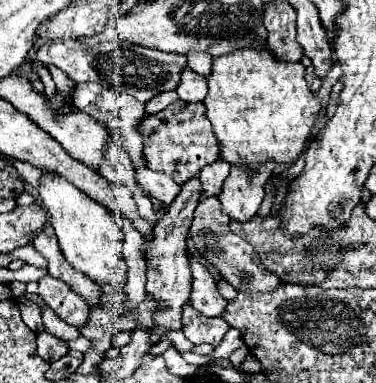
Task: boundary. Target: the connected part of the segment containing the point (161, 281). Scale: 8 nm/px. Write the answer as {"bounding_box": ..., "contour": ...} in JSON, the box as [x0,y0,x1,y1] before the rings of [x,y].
{"bounding_box":[146,176,202,342],"contour":[[[198,176],[190,178],[180,194],[174,198],[174,202],[166,208],[164,218],[158,220],[158,224],[154,226],[154,234],[150,240],[150,252],[148,252],[148,260],[146,260],[146,270],[148,270],[148,282],[146,282],[146,292],[150,292],[160,304],[160,312],[156,312],[154,316],[154,334],[152,342],[158,342],[158,334],[164,330],[176,330],[180,328],[180,316],[182,316],[182,306],[188,302],[190,296],[190,282],[192,282],[192,274],[188,268],[188,246],[186,246],[186,234],[192,222],[192,212],[198,204],[202,186],[198,182]]]}

